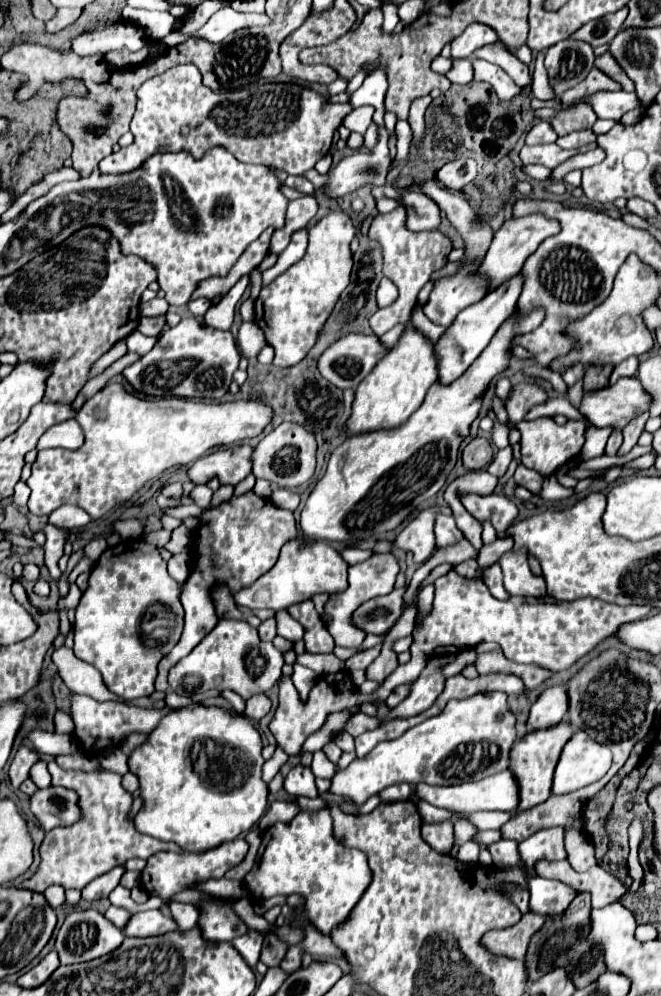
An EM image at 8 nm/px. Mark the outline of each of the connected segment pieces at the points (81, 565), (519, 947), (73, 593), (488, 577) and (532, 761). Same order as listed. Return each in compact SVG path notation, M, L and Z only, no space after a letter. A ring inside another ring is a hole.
M85 554L81 556L81 560L77 562L77 566L73 568L73 572L69 574L69 582L75 582L75 578L81 574L81 572L89 572L91 570L91 566L93 566L93 560L89 560Z
M529 912L513 928L507 928L501 932L487 932L483 936L485 948L491 948L491 952L503 952L503 956L525 958L527 944L531 940L531 936L543 926L543 922L545 922L545 918L541 914ZM495 934L497 934L497 938L491 938Z
M72 583L69 586L67 596L61 600L61 606L59 606L59 608L67 608L67 610L71 610L71 608L75 608L75 606L79 604L79 598L81 598L81 590L77 588L76 583Z
M493 564L491 568L487 568L485 572L483 572L483 582L485 582L485 586L491 590L491 594L495 596L495 598L509 598L509 594L505 592L505 588L503 588L503 574L501 574L501 568L499 568L499 564Z
M563 718L559 724L543 728L543 730L533 730L531 734L525 734L519 742L515 742L509 768L517 776L517 782L521 784L521 804L519 804L517 812L527 810L535 804L541 804L543 800L547 800L551 796L553 770L557 766L557 760L559 760L563 746L571 740L573 734L575 734L575 730L573 730L571 722L567 718Z

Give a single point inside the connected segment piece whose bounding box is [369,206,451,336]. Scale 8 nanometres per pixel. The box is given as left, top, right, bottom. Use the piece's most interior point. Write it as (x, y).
(410, 257)

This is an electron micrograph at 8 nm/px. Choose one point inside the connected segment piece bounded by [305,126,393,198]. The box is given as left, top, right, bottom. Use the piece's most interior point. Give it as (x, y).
(371, 168)

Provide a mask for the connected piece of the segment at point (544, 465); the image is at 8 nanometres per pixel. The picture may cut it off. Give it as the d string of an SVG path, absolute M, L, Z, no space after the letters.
M537 418L533 422L517 422L515 428L521 432L521 464L539 472L541 476L551 476L557 468L579 456L585 444L587 420L567 420L563 426L555 424L551 418Z

